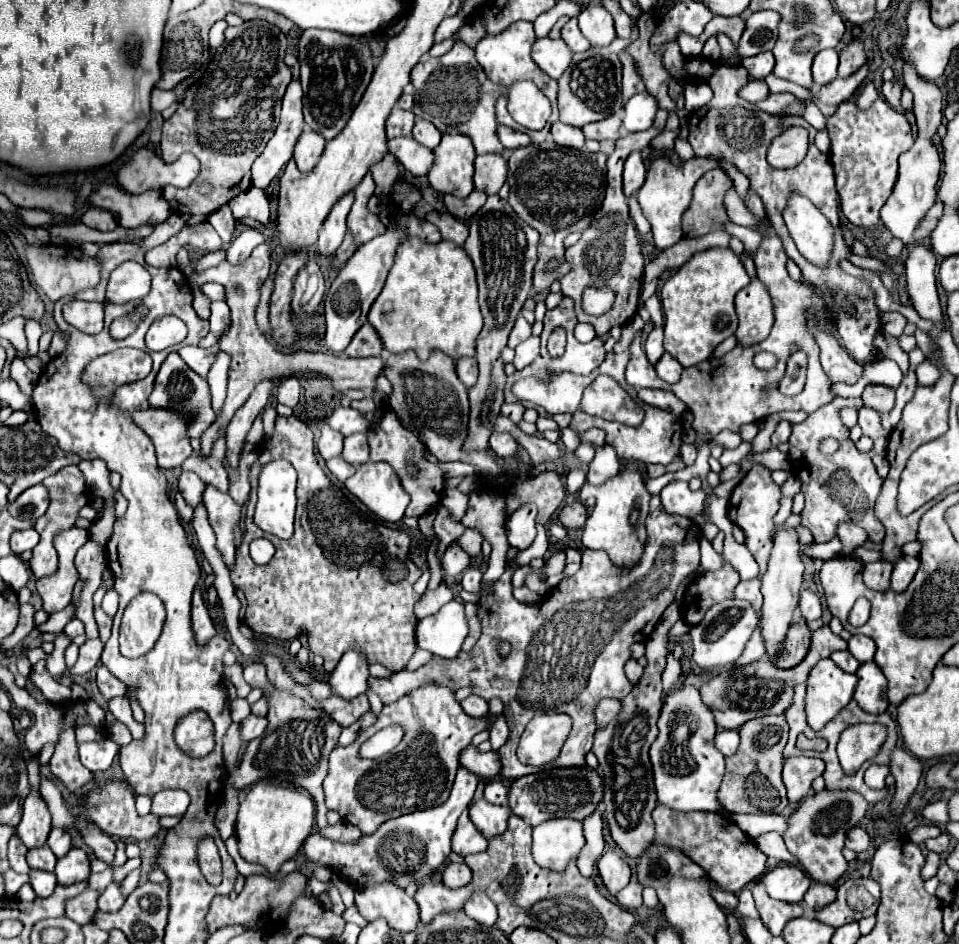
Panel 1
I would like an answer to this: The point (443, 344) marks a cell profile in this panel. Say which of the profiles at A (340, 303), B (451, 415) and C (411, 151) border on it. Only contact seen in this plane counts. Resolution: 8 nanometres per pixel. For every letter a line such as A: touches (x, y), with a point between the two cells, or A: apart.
A: touches (393, 260)
B: touches (419, 358)
C: apart

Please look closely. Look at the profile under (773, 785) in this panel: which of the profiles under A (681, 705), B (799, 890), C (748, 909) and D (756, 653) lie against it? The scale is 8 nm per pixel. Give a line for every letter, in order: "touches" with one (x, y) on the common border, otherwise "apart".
A: touches (720, 785)
B: apart
C: apart
D: touches (760, 716)

